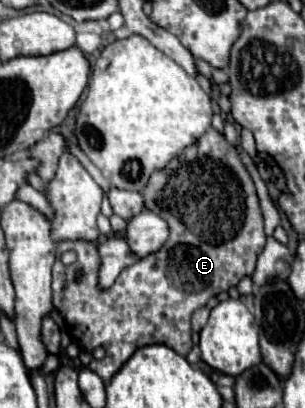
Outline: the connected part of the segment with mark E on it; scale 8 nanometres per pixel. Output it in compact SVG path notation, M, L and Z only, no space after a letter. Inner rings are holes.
M209 128L193 146L187 146L177 158L173 158L159 176L153 176L145 190L145 208L161 216L169 224L169 240L151 256L145 256L137 260L131 268L125 268L115 284L101 292L97 288L97 268L99 268L99 254L95 244L87 244L85 240L77 242L59 242L55 264L53 264L53 306L61 312L65 318L71 336L87 350L103 348L105 356L99 360L91 360L89 368L97 372L105 382L111 380L111 376L131 358L131 354L147 344L165 344L177 354L187 356L191 350L191 314L193 310L207 304L211 296L217 296L221 292L227 292L229 288L235 288L241 278L253 276L257 258L265 246L265 232L263 232L263 214L259 208L257 192L251 180L251 174L247 172L245 164L241 162L241 156L237 148L215 128ZM157 178L157 190L153 190ZM65 250L75 250L77 260L69 266L61 262L61 254ZM75 270L83 270L85 276L81 282L73 280Z

